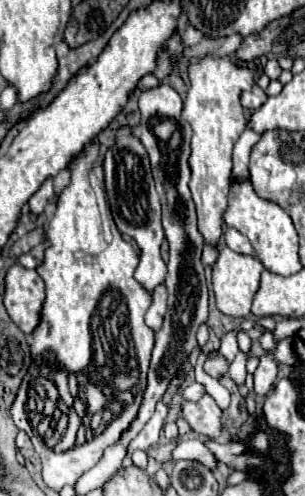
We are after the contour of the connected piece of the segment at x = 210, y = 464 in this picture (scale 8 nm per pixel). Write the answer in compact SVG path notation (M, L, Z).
M181 440L173 450L173 460L197 460L207 468L217 468L217 458L201 440Z

